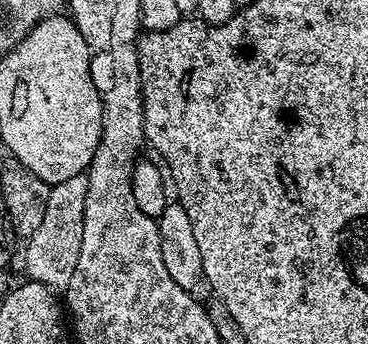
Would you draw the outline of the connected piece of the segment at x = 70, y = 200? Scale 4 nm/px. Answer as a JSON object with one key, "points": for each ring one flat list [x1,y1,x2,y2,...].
{"points":[[81,173,51,186,49,203,45,203,43,227,29,239,30,244,39,245,27,253,27,265,31,268,30,280,40,281,52,291,66,290,69,279,73,279,73,271,77,267,77,255,81,247,86,194,87,178]]}

